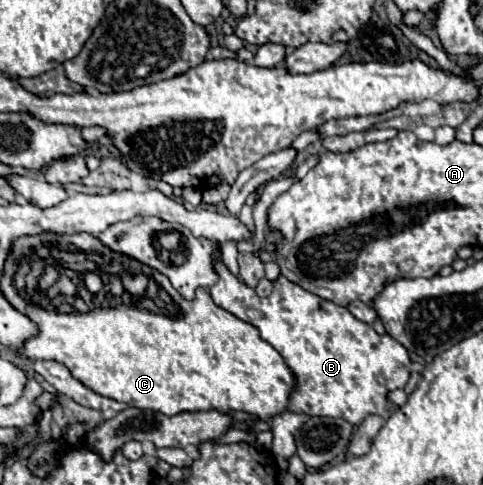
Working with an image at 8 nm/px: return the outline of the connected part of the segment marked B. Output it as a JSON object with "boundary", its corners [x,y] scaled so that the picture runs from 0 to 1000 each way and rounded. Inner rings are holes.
{"boundary":[[[451,511],[439,532],[451,581],[435,594],[435,610],[447,631],[530,672],[542,701],[580,726],[617,779],[600,816],[600,849],[712,862],[733,878],[754,870],[762,854],[791,862],[812,854],[816,833],[803,825],[803,808],[841,796],[853,755],[845,722],[832,709],[803,689],[778,689],[766,668],[737,660],[720,635],[650,610],[588,569],[567,581],[559,614],[538,614],[468,553]]]}

